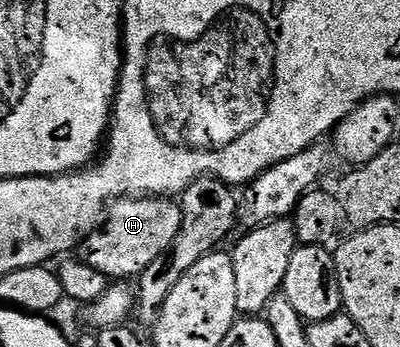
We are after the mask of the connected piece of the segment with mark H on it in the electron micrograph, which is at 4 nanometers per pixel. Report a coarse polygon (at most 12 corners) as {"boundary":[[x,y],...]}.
{"boundary":[[125,197],[78,258],[132,281],[170,249],[183,206]]}

